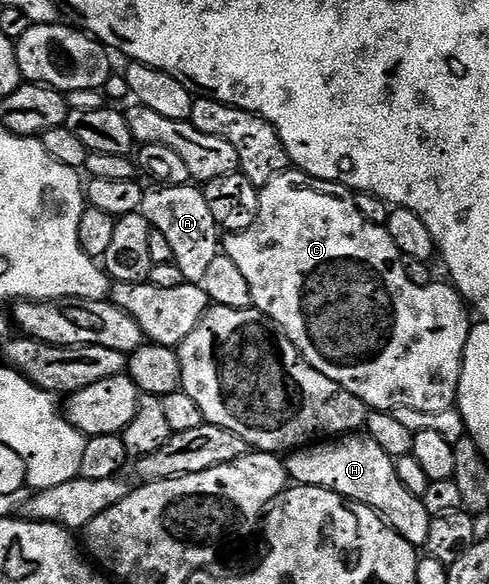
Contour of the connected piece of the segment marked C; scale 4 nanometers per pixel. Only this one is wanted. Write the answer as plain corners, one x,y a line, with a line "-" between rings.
291,170
272,178
272,182
268,182
260,189
258,197
260,210
256,214
256,222
252,222
248,230
229,233
224,240
224,254
232,258
232,262
236,262
236,267
244,273
244,279
248,281
248,286
252,290
253,307
259,308
264,315
272,318
277,328
288,334
292,346
296,346
302,357
313,368
320,370
324,378
344,386
348,394
356,394
356,398
360,398
360,402
364,402
367,409
379,412
402,410
398,408
411,408
414,412
446,412
449,408
453,409
458,398
464,346
468,342
468,334
472,327
471,309
458,289
446,282
416,286
416,282
408,278
404,257
396,242
392,242
383,225
368,222
368,218
360,214
354,201
355,193
342,184
309,176
307,172
301,170

